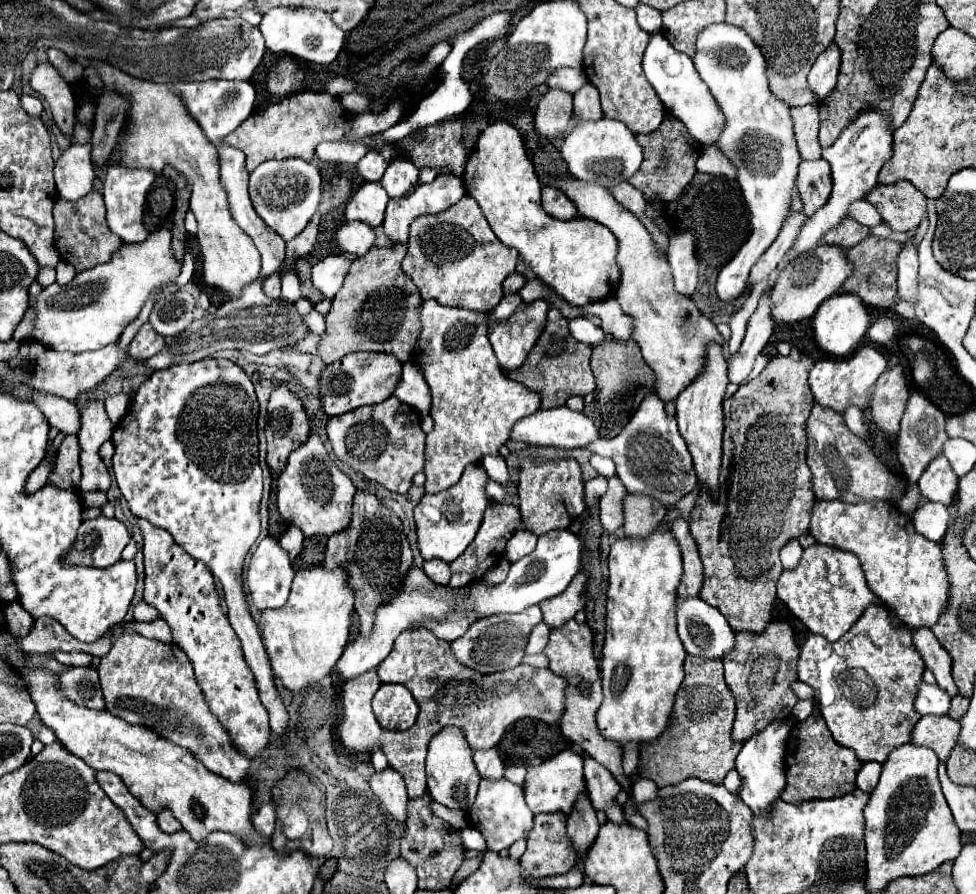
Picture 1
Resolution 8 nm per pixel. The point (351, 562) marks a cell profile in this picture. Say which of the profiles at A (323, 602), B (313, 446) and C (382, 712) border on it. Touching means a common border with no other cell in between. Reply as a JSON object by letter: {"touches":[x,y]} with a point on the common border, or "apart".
{"A":{"touches":[347,581]},"B":{"touches":[350,519]},"C":"apart"}

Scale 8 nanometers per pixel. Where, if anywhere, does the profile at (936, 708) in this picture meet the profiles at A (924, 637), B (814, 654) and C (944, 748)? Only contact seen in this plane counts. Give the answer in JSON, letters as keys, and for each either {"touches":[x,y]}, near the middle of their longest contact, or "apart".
{"A":{"touches":[943,690]},"B":{"touches":[915,700]},"C":{"touches":[935,715]}}

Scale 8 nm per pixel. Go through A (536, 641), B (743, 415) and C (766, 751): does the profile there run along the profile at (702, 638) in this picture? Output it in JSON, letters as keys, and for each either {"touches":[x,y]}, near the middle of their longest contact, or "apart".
{"A":"apart","B":{"touches":[718,610]},"C":"apart"}

